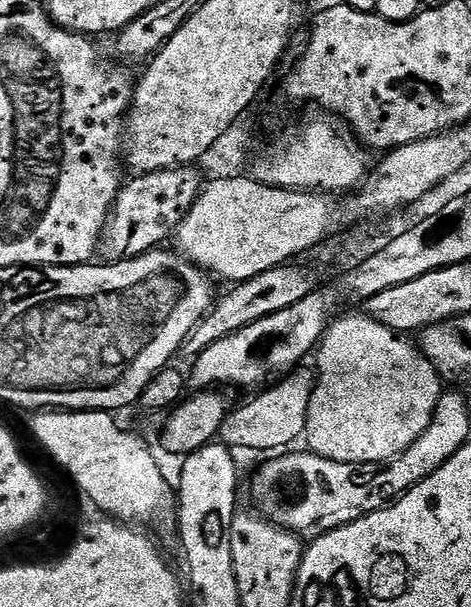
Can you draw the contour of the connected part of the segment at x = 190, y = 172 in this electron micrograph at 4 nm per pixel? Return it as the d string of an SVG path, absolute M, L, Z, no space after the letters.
M193 165L179 166L172 170L134 176L131 182L129 179L110 208L110 219L106 221L106 232L100 243L101 253L106 253L107 259L121 260L159 249L165 243L162 241L177 231L184 216L188 216L192 204L202 193L204 178L194 169Z

